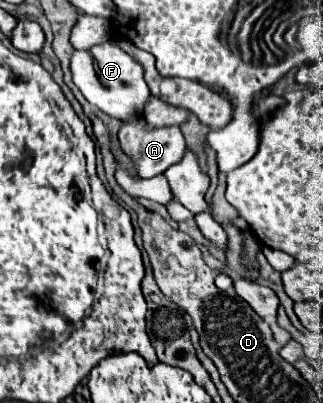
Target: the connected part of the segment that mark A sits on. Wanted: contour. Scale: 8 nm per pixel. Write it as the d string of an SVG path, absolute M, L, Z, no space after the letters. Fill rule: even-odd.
M143 118L127 120L117 136L119 136L121 148L125 150L125 154L129 154L133 158L133 162L135 162L137 172L139 172L141 178L153 178L153 176L165 172L171 164L175 164L175 162L181 160L183 150L185 150L185 140L183 140L183 134L181 134L179 126L151 130Z

